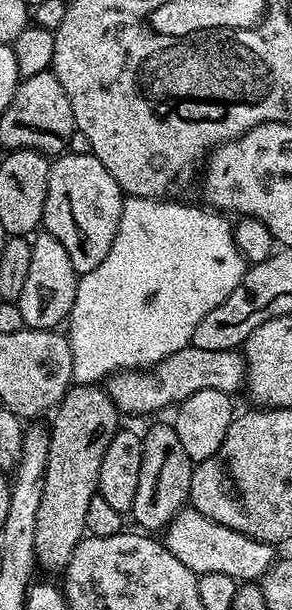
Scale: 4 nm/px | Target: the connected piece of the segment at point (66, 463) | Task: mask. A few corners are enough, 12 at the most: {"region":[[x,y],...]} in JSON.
{"region":[[76,384],[51,418],[37,567],[68,566],[122,415]]}

